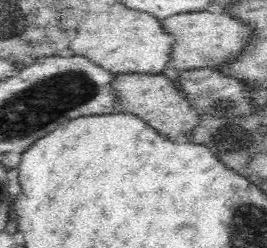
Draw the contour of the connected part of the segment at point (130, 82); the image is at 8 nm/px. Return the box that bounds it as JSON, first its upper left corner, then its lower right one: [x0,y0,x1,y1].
[110,73,199,140]

